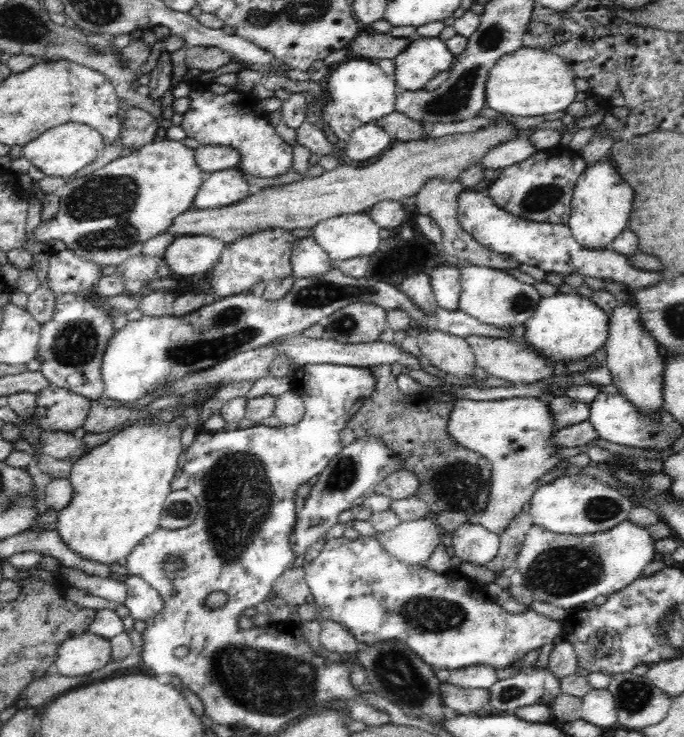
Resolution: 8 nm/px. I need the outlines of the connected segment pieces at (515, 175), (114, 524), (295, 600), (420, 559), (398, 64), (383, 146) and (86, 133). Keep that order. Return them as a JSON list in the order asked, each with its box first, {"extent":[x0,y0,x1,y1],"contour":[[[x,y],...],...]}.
[{"extent":[488,145,587,224],"contour":[[[555,145],[537,150],[532,156],[501,170],[489,186],[488,196],[512,215],[543,223],[567,224],[571,215],[571,200],[578,177],[587,167],[579,152],[568,146]]]},{"extent":[55,413,184,565],"contour":[[[155,413],[149,414],[149,417],[146,416],[145,418],[130,424],[129,428],[126,428],[126,430],[118,433],[113,438],[110,438],[110,440],[108,440],[108,442],[105,444],[90,450],[89,454],[84,456],[83,459],[72,463],[71,474],[69,477],[73,486],[72,500],[69,501],[69,504],[66,506],[66,508],[61,509],[57,513],[57,525],[55,531],[61,539],[61,542],[64,542],[65,546],[67,546],[70,551],[73,551],[74,554],[77,555],[77,558],[82,558],[86,562],[90,563],[99,563],[104,565],[116,564],[120,562],[120,560],[127,558],[128,554],[134,550],[137,544],[142,542],[143,538],[146,538],[146,536],[152,534],[155,530],[160,528],[160,519],[164,511],[166,498],[168,498],[168,496],[173,492],[172,486],[170,485],[170,480],[174,478],[176,470],[178,470],[178,457],[180,454],[182,454],[181,434],[184,430],[180,425],[178,425],[178,422],[164,424],[164,428],[154,427],[152,423],[149,422],[150,417],[154,415]]]},{"extent":[272,568,310,606],"contour":[[[294,568],[284,572],[272,585],[273,596],[279,596],[289,606],[306,603],[310,590],[305,580],[305,568]]]},{"extent":[374,516,441,567],"contour":[[[431,516],[402,521],[392,530],[374,533],[388,554],[408,566],[426,567],[428,558],[441,543],[441,536]]]},{"extent":[393,37,456,90],"contour":[[[412,37],[405,49],[393,58],[398,90],[426,88],[437,74],[449,70],[456,58],[440,37]]]},{"extent":[345,122,393,162],"contour":[[[374,122],[355,128],[347,142],[345,152],[350,160],[362,162],[381,155],[393,146],[393,138]]]},{"extent":[21,123,105,178],"contour":[[[66,123],[49,128],[32,142],[23,146],[21,155],[26,157],[31,166],[40,169],[44,175],[69,178],[81,168],[88,166],[104,150],[105,140],[94,127],[80,123]]]}]

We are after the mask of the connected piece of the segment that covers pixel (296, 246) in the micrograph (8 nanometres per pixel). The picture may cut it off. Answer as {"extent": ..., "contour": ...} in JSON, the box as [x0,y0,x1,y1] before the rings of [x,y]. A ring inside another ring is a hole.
{"extent":[290,234,334,278],"contour":[[[312,234],[294,241],[290,256],[295,278],[312,278],[326,271],[334,264],[333,258],[316,242]]]}

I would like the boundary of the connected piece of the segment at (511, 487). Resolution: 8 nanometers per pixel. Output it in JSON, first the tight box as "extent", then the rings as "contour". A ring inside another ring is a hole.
{"extent":[447,397,564,536],"contour":[[[512,397],[506,400],[466,400],[455,398],[451,418],[447,422],[448,433],[461,446],[485,457],[492,466],[491,495],[484,511],[469,517],[472,524],[480,524],[500,536],[511,520],[522,511],[524,504],[529,502],[540,486],[540,479],[556,467],[564,466],[563,447],[555,441],[555,432],[559,430],[555,424],[554,414],[548,401],[536,397]]]}

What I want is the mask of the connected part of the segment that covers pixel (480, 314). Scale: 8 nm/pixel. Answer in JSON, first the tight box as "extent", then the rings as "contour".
{"extent":[459,265,541,329],"contour":[[[467,265],[460,267],[460,274],[459,309],[472,318],[478,319],[482,324],[508,329],[524,324],[532,316],[541,299],[534,285],[521,282],[506,270],[484,265]]]}

